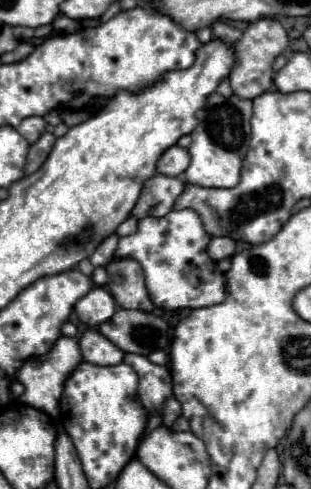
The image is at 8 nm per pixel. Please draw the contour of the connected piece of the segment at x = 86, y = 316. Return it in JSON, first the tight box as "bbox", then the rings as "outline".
{"bbox":[75,286,117,328],"outline":[[[93,286],[89,294],[75,304],[77,318],[91,328],[97,328],[101,322],[107,322],[115,314],[115,310],[117,310],[117,304],[113,296],[109,294],[109,290],[101,286]]]}

